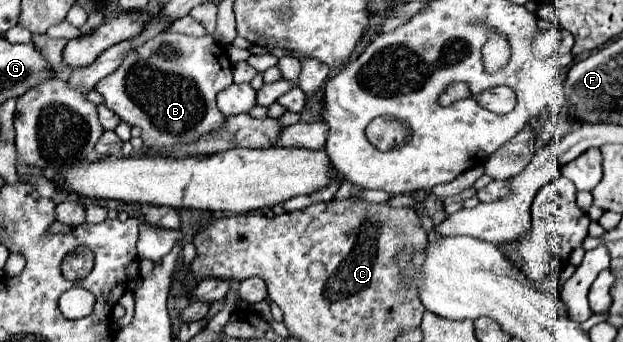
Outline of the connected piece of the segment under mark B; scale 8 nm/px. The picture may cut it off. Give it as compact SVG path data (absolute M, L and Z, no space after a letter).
M160 32L150 42L130 50L122 64L94 90L104 96L104 104L120 116L122 122L138 126L146 146L174 146L198 140L224 124L216 106L216 94L232 84L232 64L212 36L186 36Z

